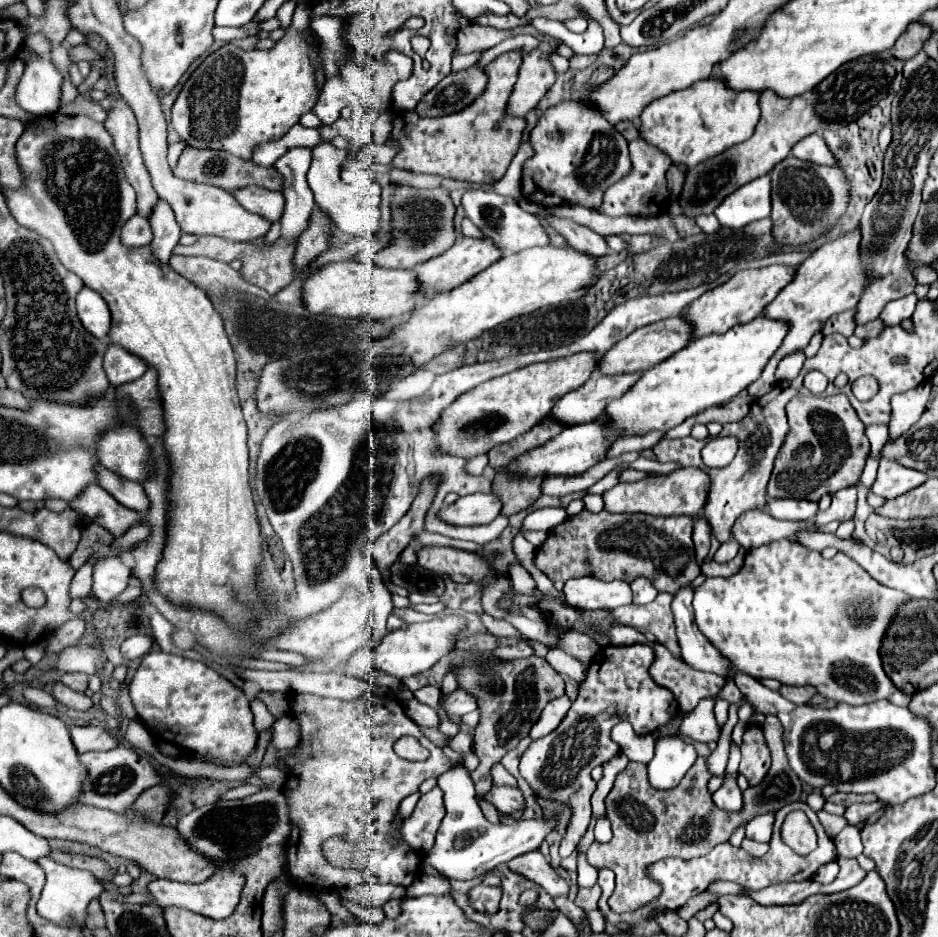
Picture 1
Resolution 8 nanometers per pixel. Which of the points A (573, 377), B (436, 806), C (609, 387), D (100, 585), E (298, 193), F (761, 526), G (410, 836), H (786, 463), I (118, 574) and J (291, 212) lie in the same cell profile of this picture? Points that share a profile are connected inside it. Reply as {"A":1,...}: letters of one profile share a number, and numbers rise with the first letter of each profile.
{"A":1,"B":2,"C":3,"D":4,"E":5,"F":6,"G":2,"H":7,"I":4,"J":5}

